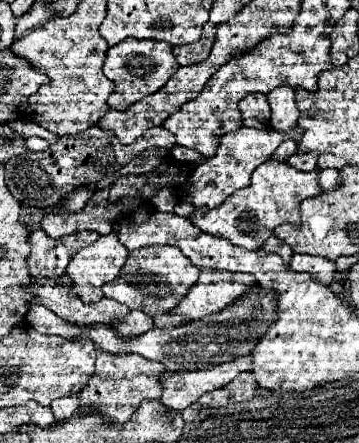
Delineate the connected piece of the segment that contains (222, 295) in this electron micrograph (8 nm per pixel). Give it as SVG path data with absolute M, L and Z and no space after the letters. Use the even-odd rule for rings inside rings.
M201 269L197 285L189 289L185 299L171 311L185 315L189 319L203 319L211 313L223 311L229 305L237 303L247 287L257 285L255 277L249 273L227 273ZM223 275L223 277L217 277Z

